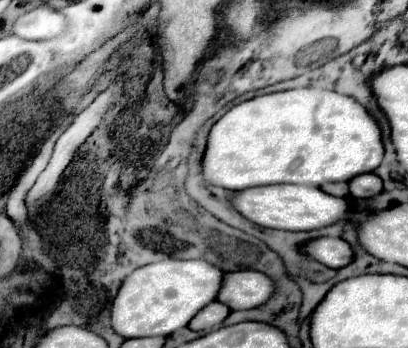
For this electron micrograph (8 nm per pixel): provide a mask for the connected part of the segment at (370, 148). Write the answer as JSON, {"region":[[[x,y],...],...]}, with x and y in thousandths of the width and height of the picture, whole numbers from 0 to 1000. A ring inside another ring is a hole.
{"region":[[[745,250],[632,273],[554,319],[510,382],[505,434],[495,451],[495,503],[505,503],[505,526],[525,526],[529,537],[564,549],[667,526],[735,526],[784,537],[804,520],[848,520],[819,509],[863,514],[887,497],[912,497],[931,474],[936,451],[941,422],[931,405],[931,371],[873,284],[784,250]]]}

